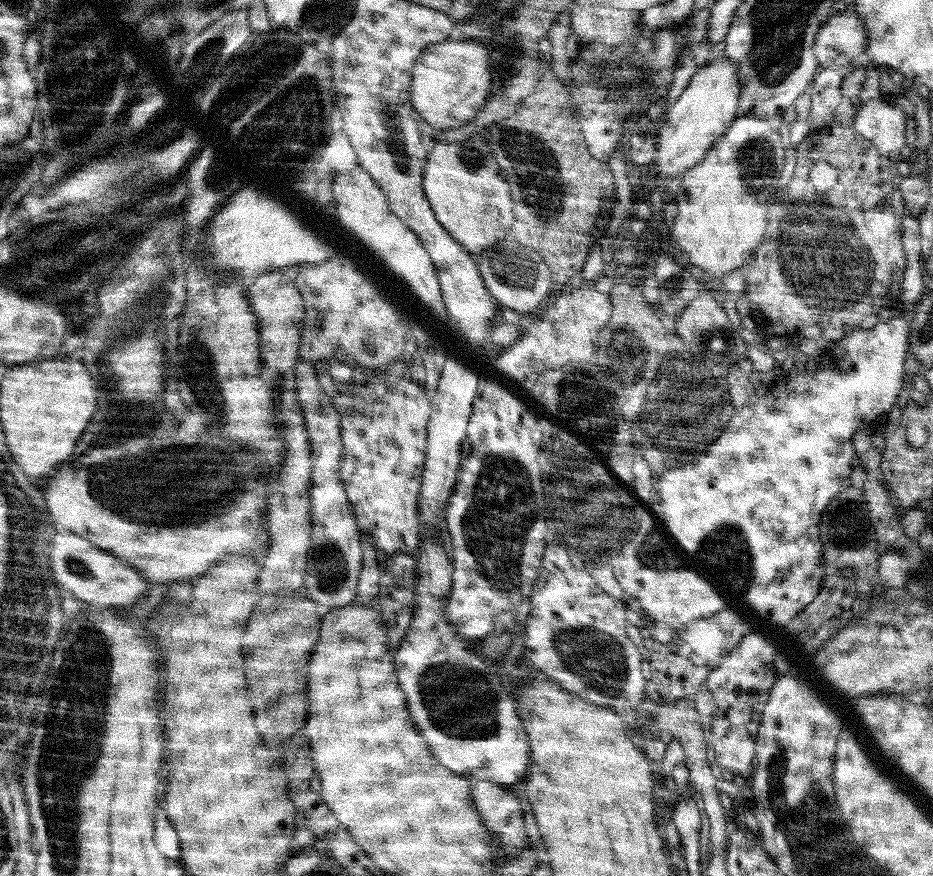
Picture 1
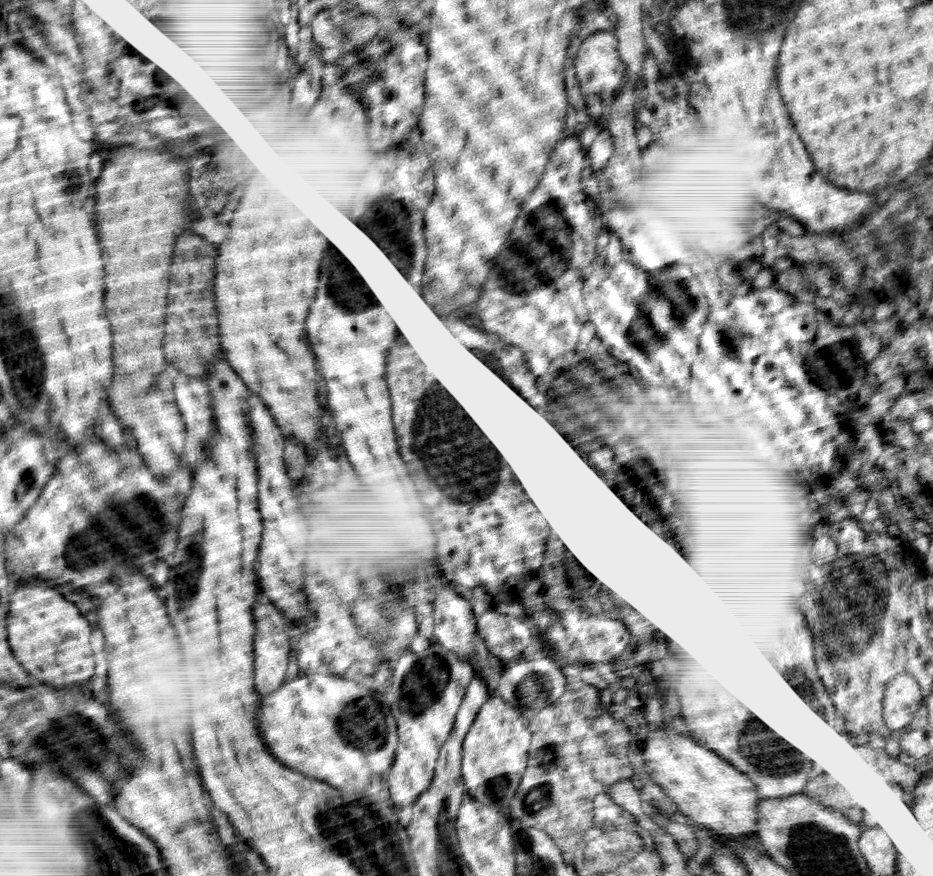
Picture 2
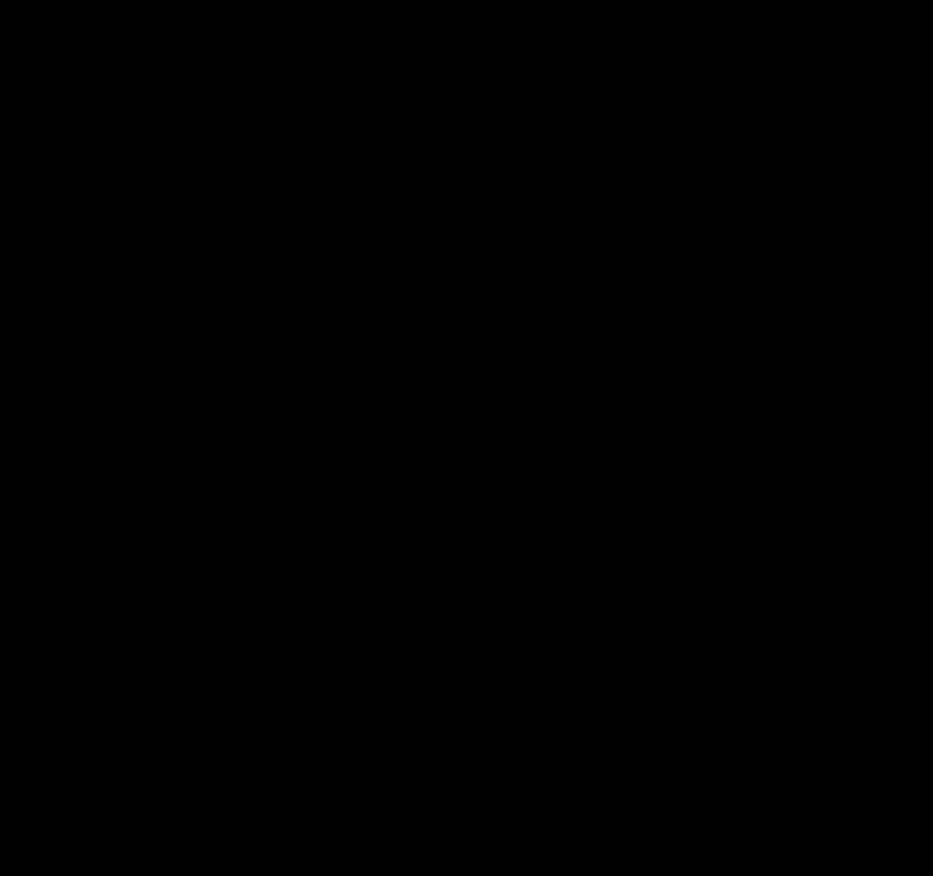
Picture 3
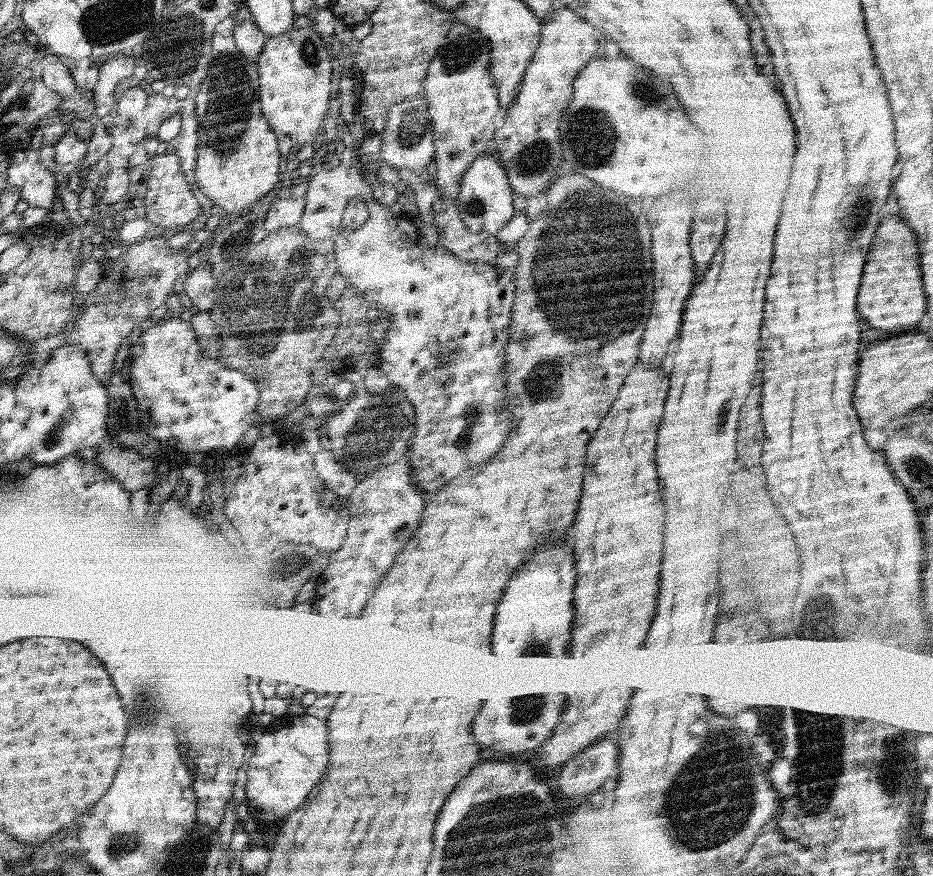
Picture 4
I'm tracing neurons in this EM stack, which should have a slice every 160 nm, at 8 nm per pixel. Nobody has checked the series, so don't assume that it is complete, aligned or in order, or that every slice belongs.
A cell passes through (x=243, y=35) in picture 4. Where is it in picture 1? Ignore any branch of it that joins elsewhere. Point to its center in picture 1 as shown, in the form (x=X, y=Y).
(x=773, y=29)

